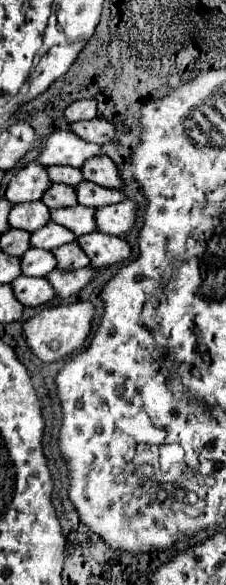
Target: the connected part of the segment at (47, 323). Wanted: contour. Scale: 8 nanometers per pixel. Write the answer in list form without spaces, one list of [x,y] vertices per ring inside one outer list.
[[[89,301],[47,307],[23,323],[23,339],[27,347],[35,353],[35,357],[39,357],[43,363],[55,363],[73,355],[83,347],[91,329],[91,319],[93,319],[93,305]]]

